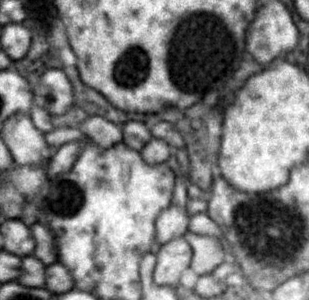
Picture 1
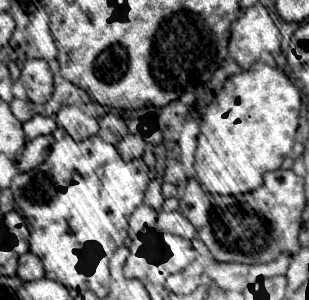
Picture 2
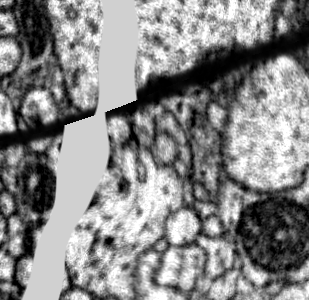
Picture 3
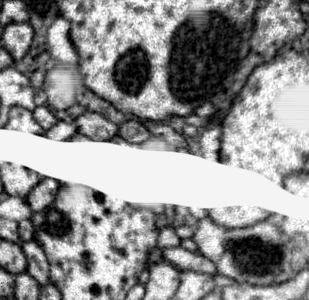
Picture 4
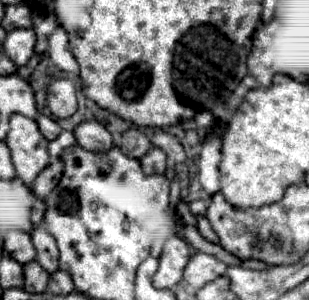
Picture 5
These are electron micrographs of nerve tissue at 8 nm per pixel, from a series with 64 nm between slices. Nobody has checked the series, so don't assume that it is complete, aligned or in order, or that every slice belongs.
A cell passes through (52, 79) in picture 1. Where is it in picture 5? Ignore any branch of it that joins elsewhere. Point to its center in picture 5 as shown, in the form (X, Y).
(62, 95)

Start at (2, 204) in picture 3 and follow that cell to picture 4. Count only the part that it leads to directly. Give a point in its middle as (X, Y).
(26, 228)

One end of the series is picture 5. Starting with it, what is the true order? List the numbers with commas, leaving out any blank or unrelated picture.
5, 4, 2, 1, 3

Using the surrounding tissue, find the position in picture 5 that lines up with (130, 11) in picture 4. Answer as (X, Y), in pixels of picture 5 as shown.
(128, 25)

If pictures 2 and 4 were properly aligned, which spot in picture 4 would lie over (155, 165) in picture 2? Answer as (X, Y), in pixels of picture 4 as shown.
(163, 211)

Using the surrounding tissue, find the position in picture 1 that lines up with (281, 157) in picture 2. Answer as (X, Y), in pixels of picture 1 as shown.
(306, 155)

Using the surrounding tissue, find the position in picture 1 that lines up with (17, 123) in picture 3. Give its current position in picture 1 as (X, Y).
(28, 102)

